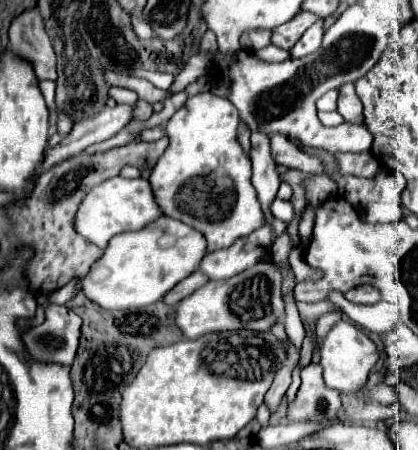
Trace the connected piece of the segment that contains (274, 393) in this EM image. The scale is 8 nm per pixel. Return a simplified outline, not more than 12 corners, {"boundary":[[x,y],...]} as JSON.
{"boundary":[[289,347],[285,367],[275,375],[265,395],[271,413],[291,385],[291,369],[299,359],[295,347]]}

